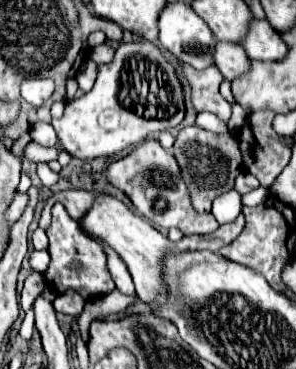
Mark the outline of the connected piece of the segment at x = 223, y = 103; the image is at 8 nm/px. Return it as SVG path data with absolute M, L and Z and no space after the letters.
M183 64L185 78L189 80L193 92L191 100L197 112L207 110L217 114L223 122L229 122L231 116L231 104L219 94L219 84L223 82L221 72L215 66L209 66L205 70L195 70L189 64Z

